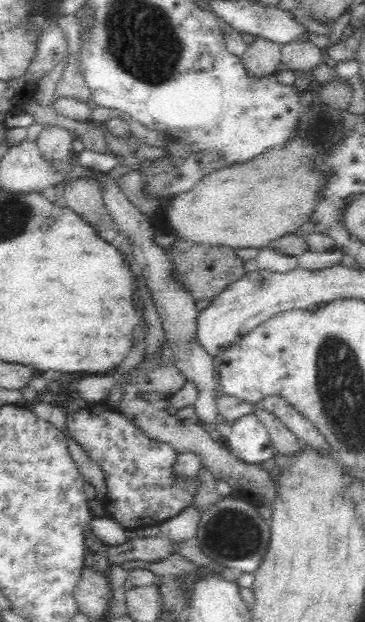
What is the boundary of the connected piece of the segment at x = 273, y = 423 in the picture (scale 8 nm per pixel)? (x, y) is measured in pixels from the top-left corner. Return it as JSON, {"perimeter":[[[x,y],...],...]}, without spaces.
{"perimeter":[[[252,403],[252,406],[252,414],[269,432],[275,451],[290,454],[301,449],[302,442],[294,436],[294,433],[278,417],[275,417],[270,411],[266,411],[260,403]]]}

